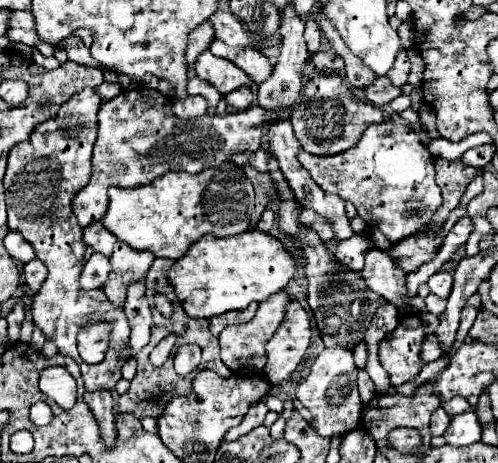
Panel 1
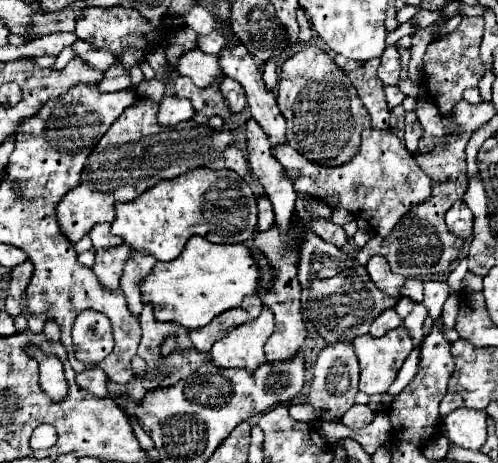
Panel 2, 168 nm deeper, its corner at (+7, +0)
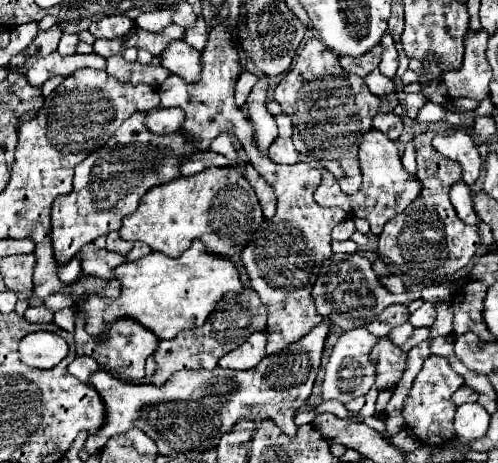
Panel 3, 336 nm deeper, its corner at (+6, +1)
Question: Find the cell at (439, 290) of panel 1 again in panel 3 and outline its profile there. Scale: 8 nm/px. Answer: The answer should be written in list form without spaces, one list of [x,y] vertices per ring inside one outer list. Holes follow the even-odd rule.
[[[425,302],[417,312],[413,312],[409,316],[409,322],[411,322],[413,328],[431,326],[435,322],[435,304],[433,302]]]

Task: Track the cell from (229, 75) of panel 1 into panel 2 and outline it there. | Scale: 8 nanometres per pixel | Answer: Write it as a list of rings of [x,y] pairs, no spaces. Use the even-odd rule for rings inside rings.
[[[192,49],[180,57],[178,73],[188,75],[196,87],[210,87],[212,83],[224,79],[224,71],[218,63],[218,57],[206,55],[200,49]]]

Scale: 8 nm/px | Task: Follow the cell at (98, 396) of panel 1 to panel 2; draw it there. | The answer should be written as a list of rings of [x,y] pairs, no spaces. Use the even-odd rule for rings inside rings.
[[[98,367],[78,373],[78,375],[76,375],[76,383],[78,383],[78,387],[82,387],[82,389],[88,391],[88,393],[92,393],[94,397],[104,399],[104,397],[108,395],[108,391],[106,391],[106,383],[108,383],[108,381],[106,381],[106,375],[104,375],[104,371],[100,371]]]

